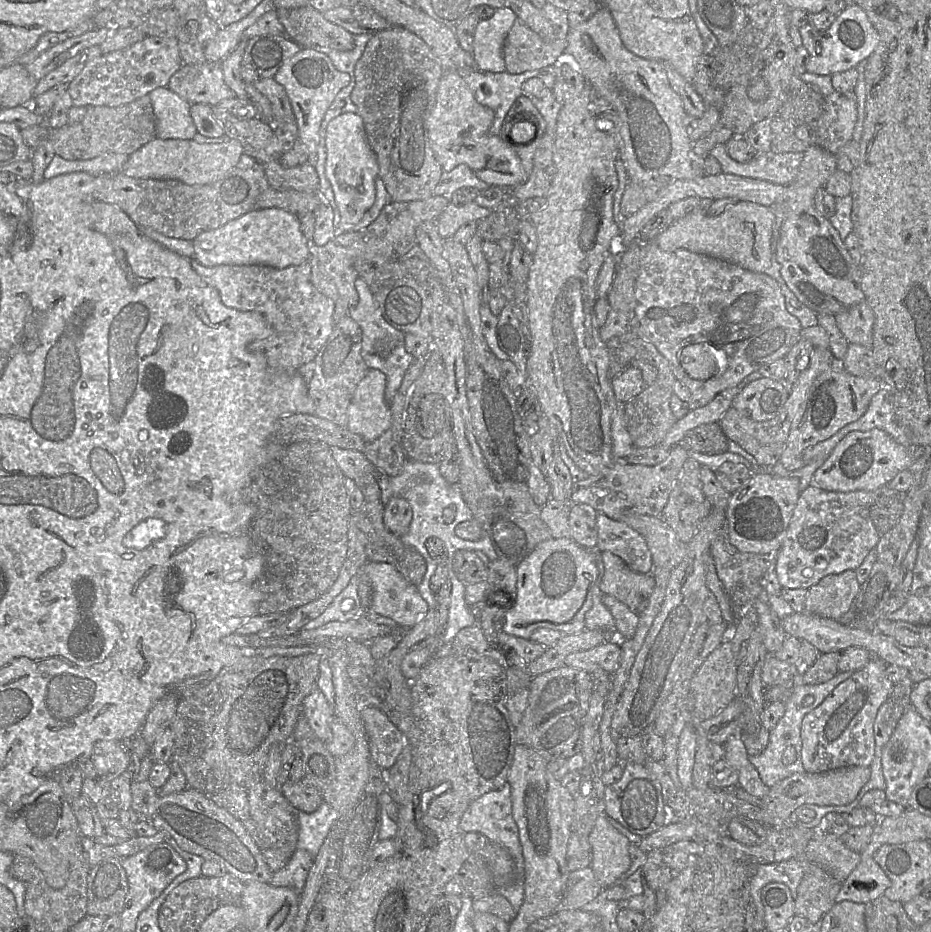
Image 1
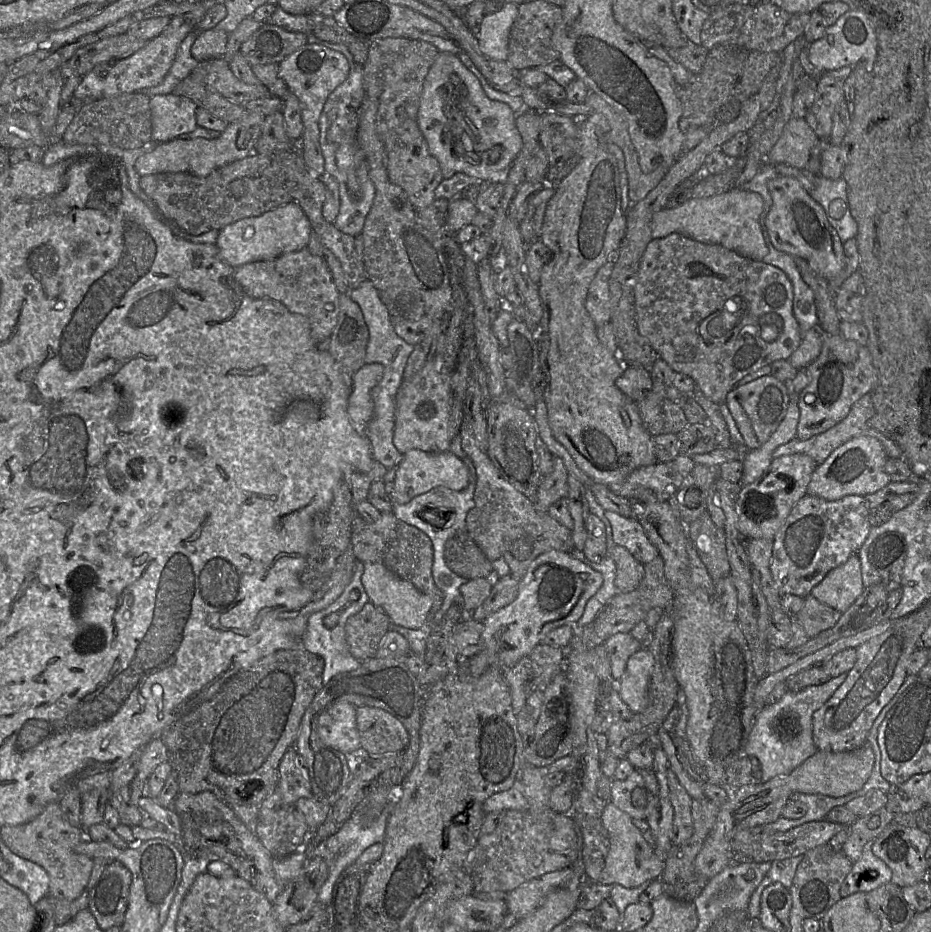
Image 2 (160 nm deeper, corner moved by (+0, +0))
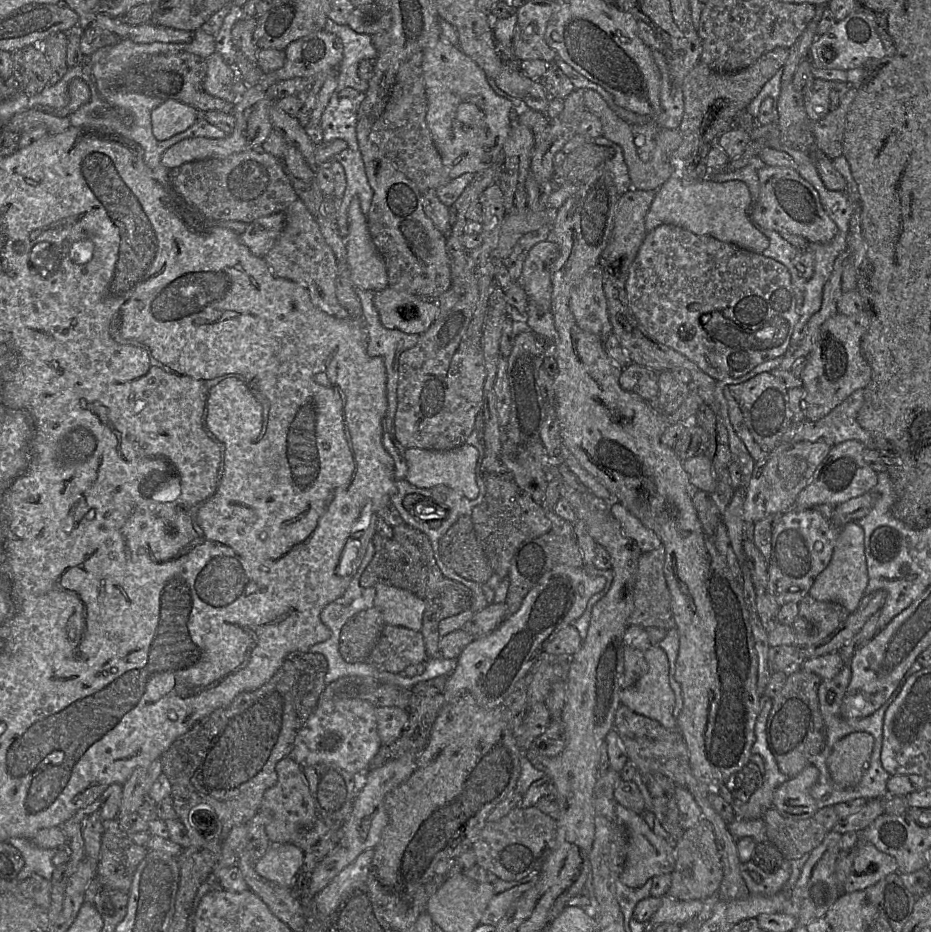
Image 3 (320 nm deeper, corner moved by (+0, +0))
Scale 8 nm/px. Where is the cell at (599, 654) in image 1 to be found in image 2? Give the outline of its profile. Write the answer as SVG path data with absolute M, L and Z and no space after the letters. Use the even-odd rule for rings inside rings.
M616 633L604 642L604 647L610 661L612 677L620 680L625 672L628 659L641 649L643 644L630 633Z

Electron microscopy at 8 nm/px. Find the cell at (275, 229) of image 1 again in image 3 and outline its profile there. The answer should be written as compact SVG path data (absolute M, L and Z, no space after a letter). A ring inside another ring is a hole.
M284 212L260 217L247 225L240 241L257 257L265 257L274 246L285 224Z

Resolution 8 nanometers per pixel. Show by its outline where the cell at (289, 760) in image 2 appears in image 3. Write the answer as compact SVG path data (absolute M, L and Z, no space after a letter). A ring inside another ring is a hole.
M288 756L276 764L276 773L278 780L266 790L260 806L260 811L271 812L271 820L265 829L272 845L291 843L293 834L303 827L311 826L318 816L302 767Z

